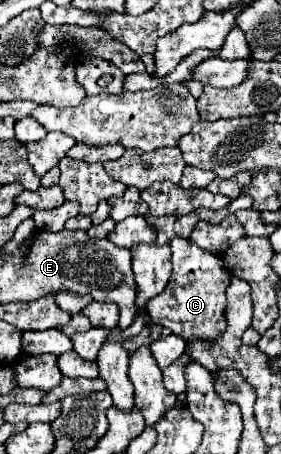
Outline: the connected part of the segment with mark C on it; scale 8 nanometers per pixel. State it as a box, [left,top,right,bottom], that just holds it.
[148,237,232,341]

